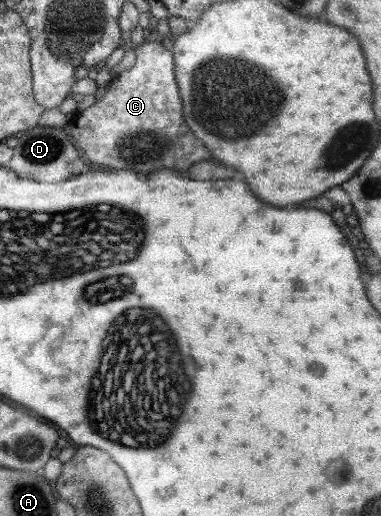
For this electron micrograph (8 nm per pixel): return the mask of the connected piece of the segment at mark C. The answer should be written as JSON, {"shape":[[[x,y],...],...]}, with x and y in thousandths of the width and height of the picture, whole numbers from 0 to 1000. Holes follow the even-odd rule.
{"shape":[[[412,79],[357,89],[354,105],[352,128],[291,153],[273,190],[215,217],[202,215],[173,248],[241,318],[283,322],[294,329],[341,322],[373,337],[425,326],[493,329],[509,314],[546,306],[551,295],[478,229],[478,198],[457,151],[459,109]],[[399,291],[409,298],[436,295],[467,302],[394,302]]]}

